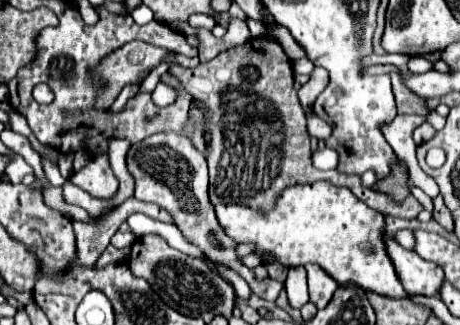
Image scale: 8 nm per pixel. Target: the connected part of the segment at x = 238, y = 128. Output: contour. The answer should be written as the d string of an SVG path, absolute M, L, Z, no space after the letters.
M250 39L240 47L222 51L198 67L186 69L172 63L168 71L180 81L184 91L206 105L206 159L210 169L212 205L234 203L264 213L274 207L284 189L292 185L328 181L332 185L348 187L368 207L382 215L414 219L422 211L422 205L412 195L408 195L402 203L394 203L390 197L362 187L358 175L338 175L338 171L324 173L312 165L306 117L292 81L292 63L274 39Z

